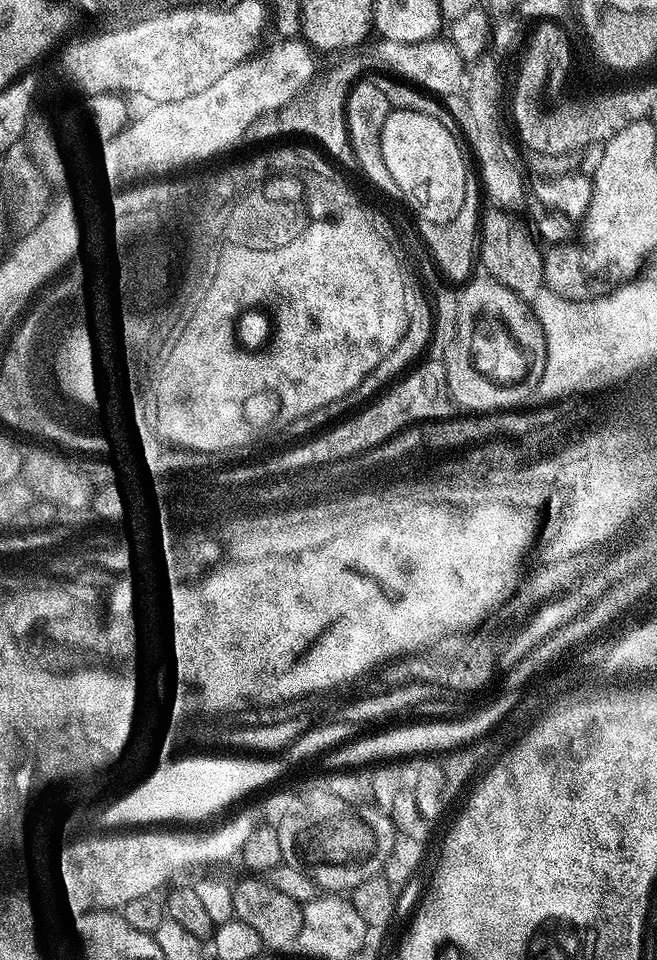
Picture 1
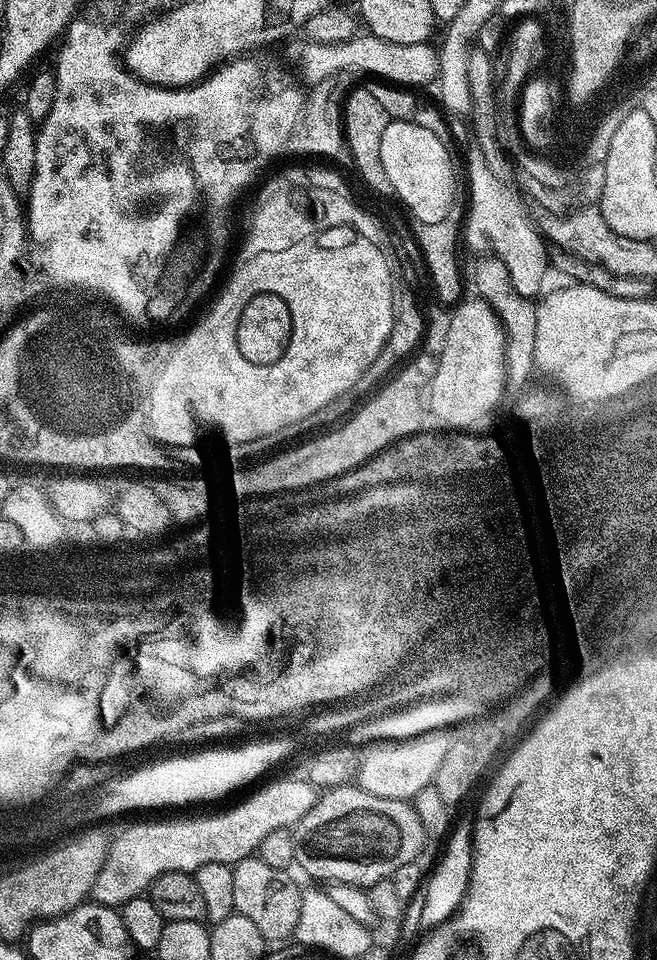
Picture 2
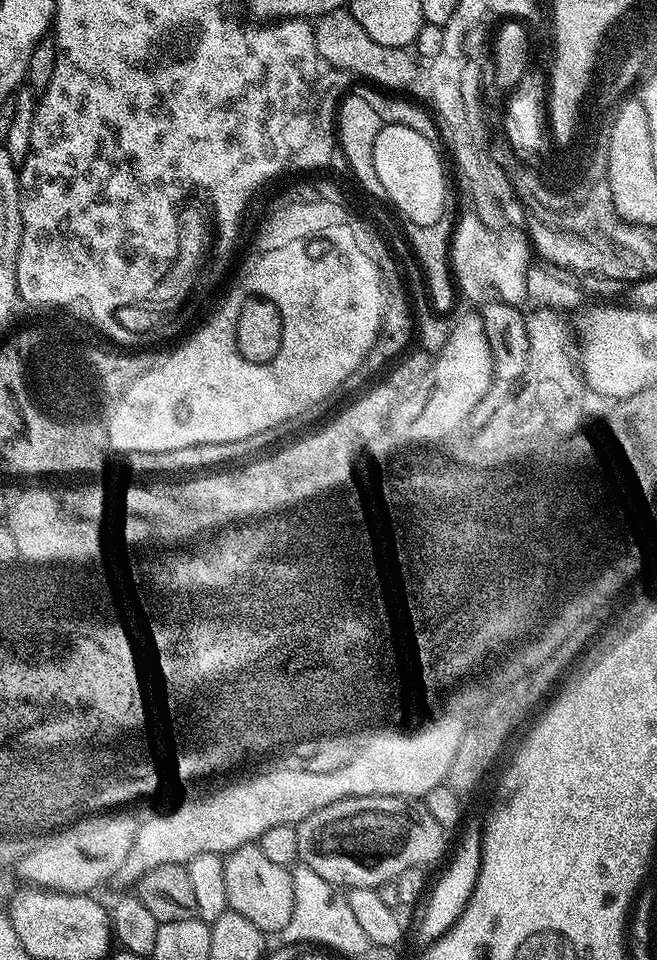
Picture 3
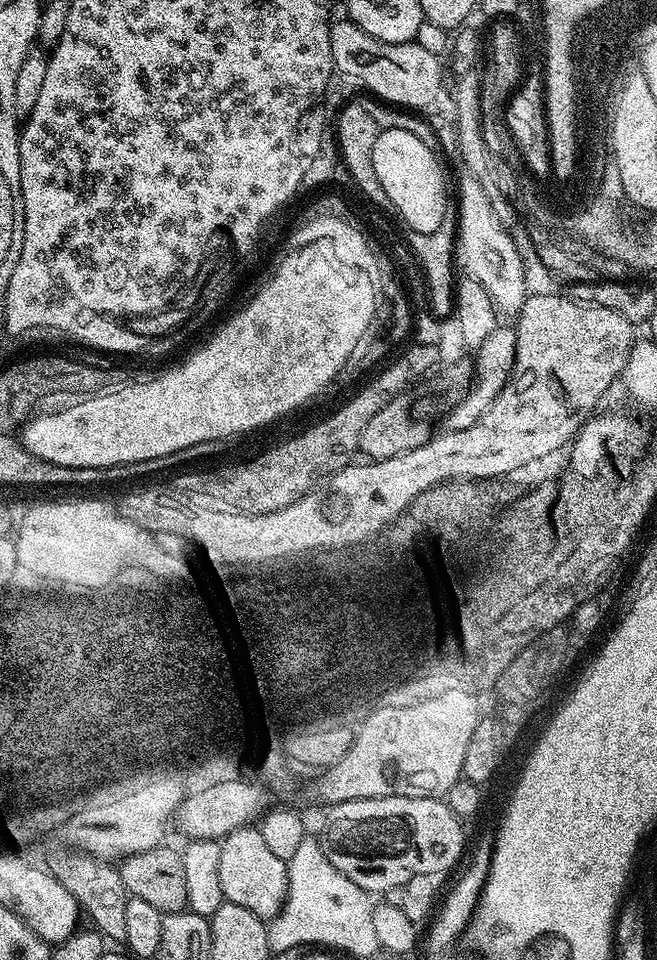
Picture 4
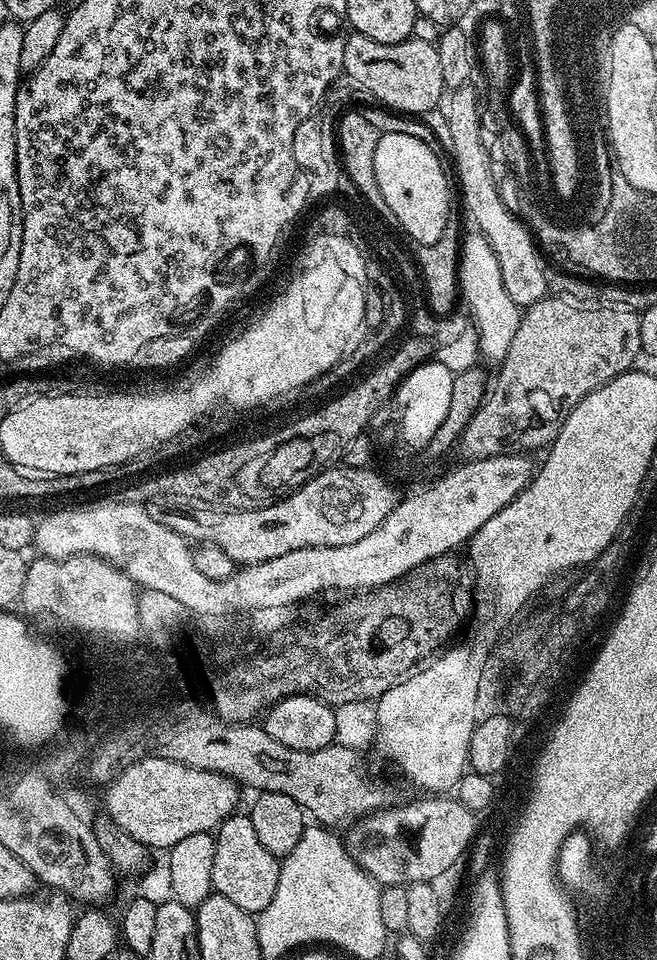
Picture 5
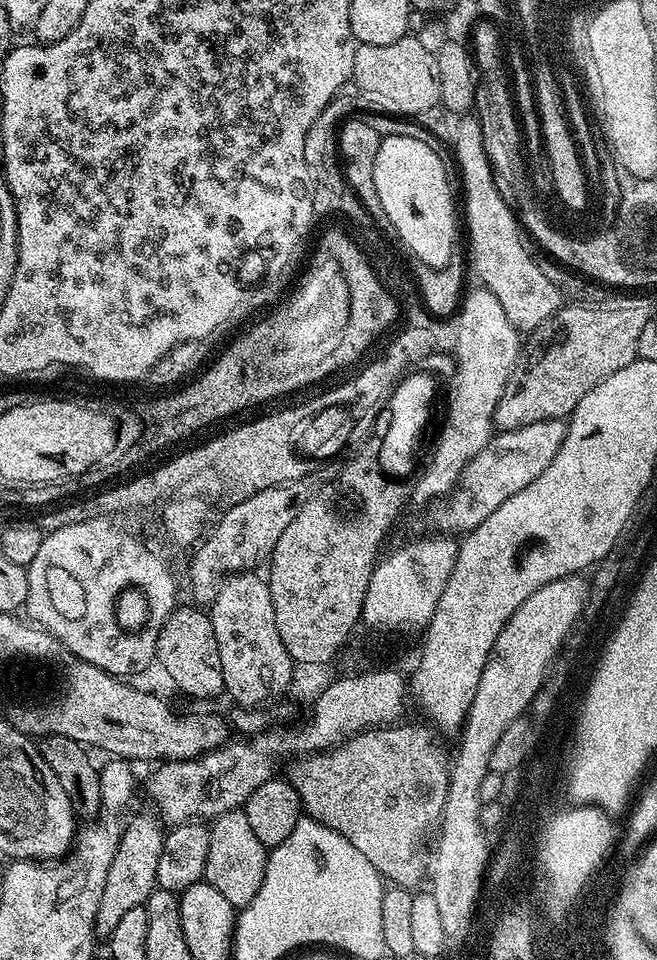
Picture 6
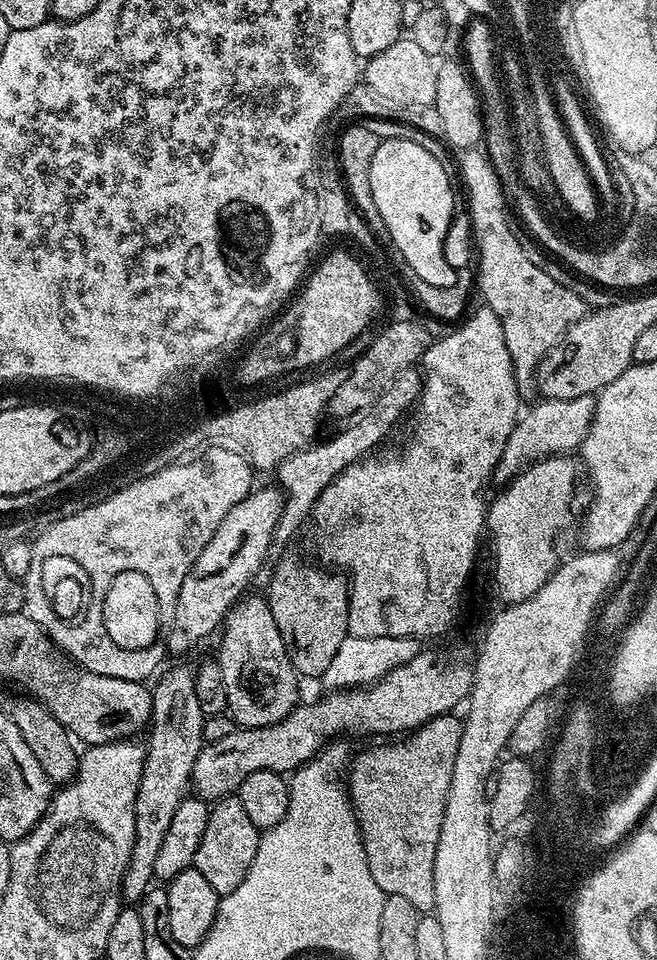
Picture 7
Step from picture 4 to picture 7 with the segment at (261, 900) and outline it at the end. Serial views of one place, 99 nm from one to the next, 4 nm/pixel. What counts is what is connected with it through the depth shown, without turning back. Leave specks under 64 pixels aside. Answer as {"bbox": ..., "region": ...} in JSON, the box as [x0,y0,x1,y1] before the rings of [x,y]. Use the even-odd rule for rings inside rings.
{"bbox":[194,794,261,897],"region":[[[233,794],[215,801],[211,805],[206,822],[206,831],[202,834],[202,842],[198,845],[198,854],[194,854],[194,867],[220,897],[229,896],[238,886],[242,886],[242,878],[250,870],[254,862],[254,854],[258,854],[261,829],[250,822],[243,808],[239,795]]]}

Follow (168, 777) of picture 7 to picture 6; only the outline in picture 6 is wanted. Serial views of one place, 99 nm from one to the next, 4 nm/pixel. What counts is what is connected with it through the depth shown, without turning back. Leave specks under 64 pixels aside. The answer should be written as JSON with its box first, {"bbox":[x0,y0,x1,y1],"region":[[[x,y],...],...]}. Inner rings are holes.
{"bbox":[97,811,166,938],"region":[[[147,811],[138,813],[129,824],[127,821],[123,825],[120,845],[114,854],[114,862],[110,862],[110,871],[106,874],[102,902],[98,902],[97,937],[106,938],[114,930],[114,926],[118,926],[118,921],[124,917],[126,910],[144,906],[150,894],[157,889],[158,858],[162,854],[166,828],[155,811]]]}

